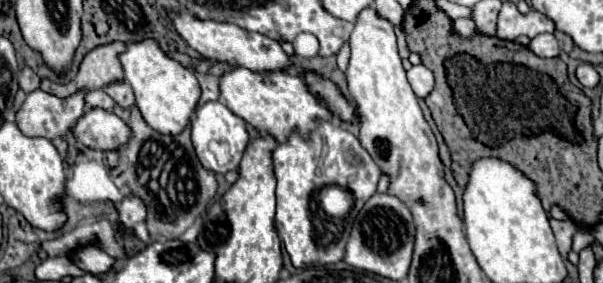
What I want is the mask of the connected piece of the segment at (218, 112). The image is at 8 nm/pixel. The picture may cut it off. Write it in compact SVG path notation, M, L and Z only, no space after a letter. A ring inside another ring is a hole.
M216 100L216 102L206 102L204 106L200 106L196 110L196 116L192 120L192 144L196 148L196 156L200 158L202 166L216 172L216 174L226 174L228 170L238 170L238 164L240 164L240 158L242 158L242 152L248 144L248 132L246 132L246 122L242 118L238 118L236 114L232 114L224 102ZM212 140L218 140L218 142L226 142L230 144L228 148L228 154L230 154L230 162L228 164L220 164L216 160L216 156L212 154L210 150L210 142Z

